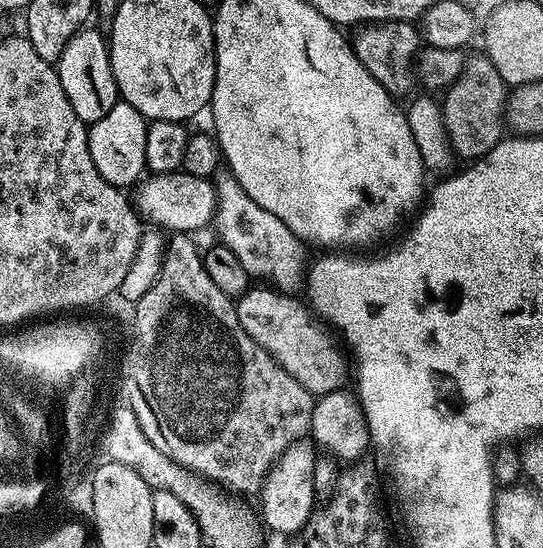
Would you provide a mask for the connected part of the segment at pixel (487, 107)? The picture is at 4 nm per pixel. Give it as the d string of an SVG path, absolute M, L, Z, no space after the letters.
M477 52L463 59L458 79L449 85L447 92L441 110L450 144L461 159L478 160L488 154L501 137L502 132L495 125L508 98L506 84L487 55Z

